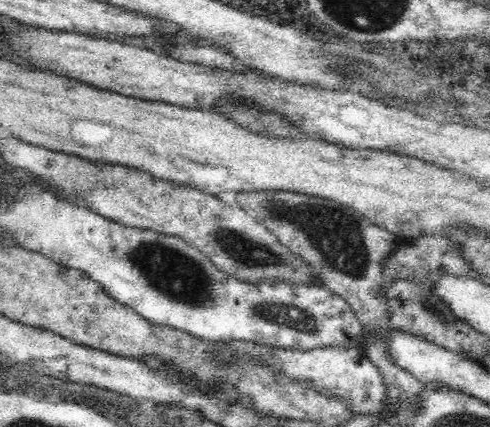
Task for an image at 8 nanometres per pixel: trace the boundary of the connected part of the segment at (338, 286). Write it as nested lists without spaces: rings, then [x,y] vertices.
[[[271,189],[237,191],[235,196],[237,206],[252,213],[256,221],[275,236],[279,244],[298,256],[310,268],[311,277],[320,286],[347,300],[367,331],[377,337],[377,342],[367,350],[366,355],[383,373],[389,401],[393,405],[399,399],[416,403],[426,385],[388,360],[386,348],[380,340],[387,331],[394,329],[391,317],[386,314],[386,300],[380,294],[380,288],[385,282],[381,273],[382,260],[397,245],[417,245],[416,240],[401,238],[393,232],[383,230],[371,224],[370,220],[361,216],[354,208],[324,197]]]

